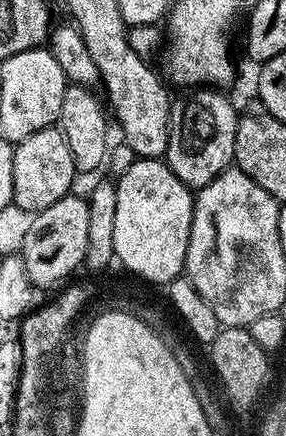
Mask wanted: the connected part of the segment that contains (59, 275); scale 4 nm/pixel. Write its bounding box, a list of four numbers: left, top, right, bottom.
[20,193,88,287]

